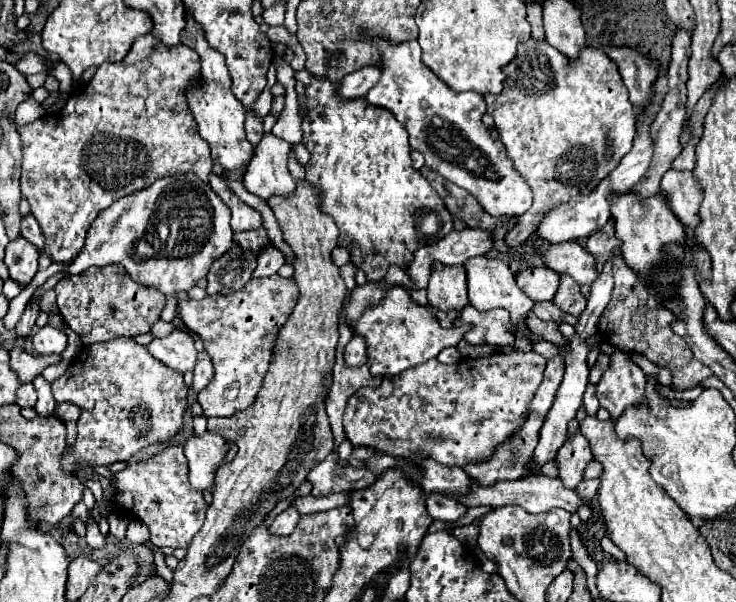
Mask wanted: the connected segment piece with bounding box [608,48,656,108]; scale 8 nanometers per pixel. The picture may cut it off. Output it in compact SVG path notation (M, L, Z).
M610 48L608 56L618 64L632 104L642 108L650 104L652 82L656 80L656 62L632 48Z

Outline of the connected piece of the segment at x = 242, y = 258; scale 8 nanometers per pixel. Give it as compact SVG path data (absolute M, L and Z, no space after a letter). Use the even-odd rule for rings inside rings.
M232 248L226 252L226 256L220 256L210 272L208 272L208 288L206 292L212 294L230 294L238 288L244 288L244 284L252 278L252 272L256 268L256 256L242 248Z

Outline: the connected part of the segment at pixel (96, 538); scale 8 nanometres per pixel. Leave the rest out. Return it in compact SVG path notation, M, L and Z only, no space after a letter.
M88 512L88 520L86 520L86 542L90 548L102 548L106 544L106 538L98 530L98 522L92 512Z

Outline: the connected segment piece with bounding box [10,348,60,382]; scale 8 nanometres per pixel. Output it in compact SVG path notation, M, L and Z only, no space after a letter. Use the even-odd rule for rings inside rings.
M22 348L10 350L10 368L18 374L20 382L32 382L38 374L42 374L42 370L48 364L54 364L58 360L60 360L60 356L38 356L38 354L30 354Z

